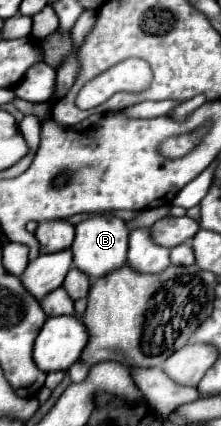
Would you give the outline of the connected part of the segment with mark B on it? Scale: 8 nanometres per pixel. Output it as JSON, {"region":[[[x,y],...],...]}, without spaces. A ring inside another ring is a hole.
{"region":[[[95,213],[89,219],[75,225],[75,241],[71,245],[73,265],[79,271],[87,273],[91,279],[103,277],[127,263],[127,239],[129,239],[127,221],[111,213]]]}

